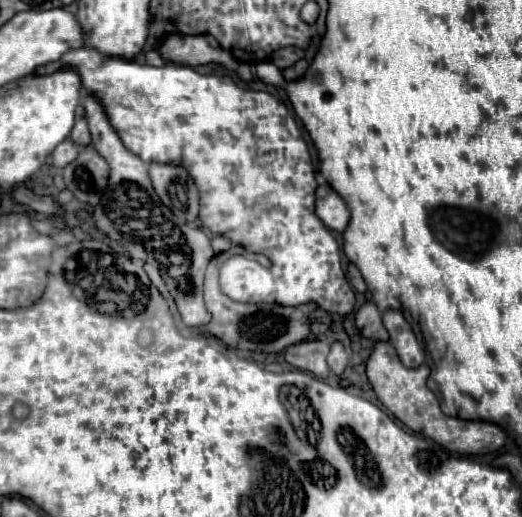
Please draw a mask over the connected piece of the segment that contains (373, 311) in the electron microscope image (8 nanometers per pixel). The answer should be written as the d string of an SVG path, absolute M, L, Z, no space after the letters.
M366 303L356 313L356 327L366 339L388 341L388 331L382 325L382 315L374 303Z

